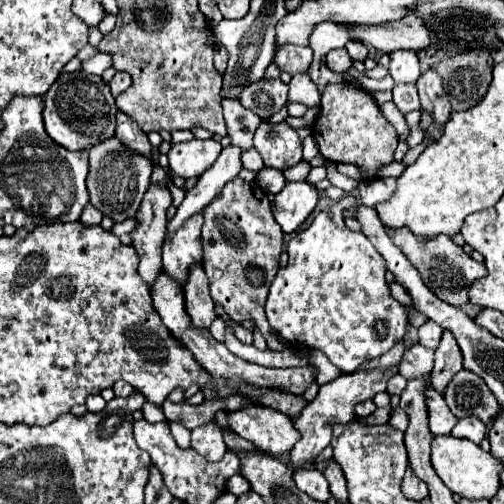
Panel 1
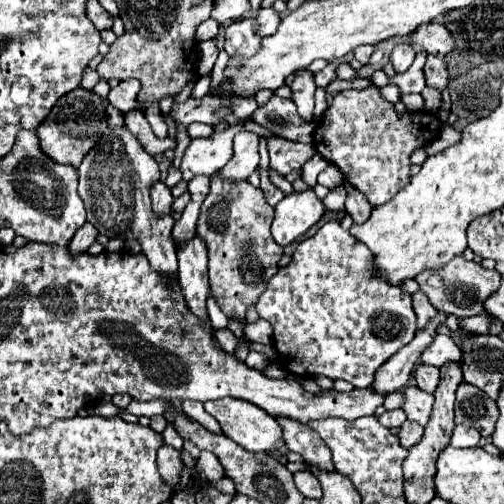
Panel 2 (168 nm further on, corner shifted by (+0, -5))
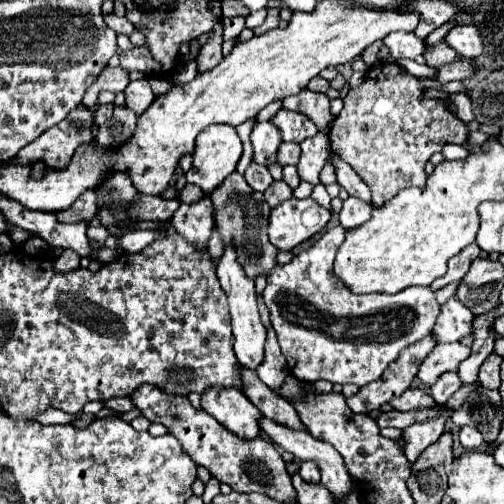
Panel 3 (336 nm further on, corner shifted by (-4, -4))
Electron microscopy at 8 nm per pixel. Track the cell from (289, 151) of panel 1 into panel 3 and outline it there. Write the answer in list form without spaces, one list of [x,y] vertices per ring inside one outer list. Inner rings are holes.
[[[282,142],[278,152],[276,152],[276,160],[280,166],[286,166],[286,164],[298,164],[298,158],[300,158],[300,146],[296,142]]]

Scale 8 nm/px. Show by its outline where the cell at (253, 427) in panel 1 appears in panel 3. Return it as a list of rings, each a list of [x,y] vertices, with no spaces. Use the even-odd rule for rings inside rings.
[[[210,390],[210,394],[202,394],[202,408],[214,416],[224,428],[228,428],[230,432],[234,432],[240,438],[258,438],[262,434],[260,428],[260,410],[256,410],[254,404],[248,402],[248,398],[240,392],[240,390]]]

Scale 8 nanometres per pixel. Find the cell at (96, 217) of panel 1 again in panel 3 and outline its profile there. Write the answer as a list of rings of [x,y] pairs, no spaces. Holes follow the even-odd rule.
[[[62,252],[58,258],[56,258],[56,270],[76,270],[80,266],[80,256],[76,252]]]

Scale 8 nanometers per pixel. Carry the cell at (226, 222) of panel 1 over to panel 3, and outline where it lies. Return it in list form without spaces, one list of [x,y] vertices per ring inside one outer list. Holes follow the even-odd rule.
[[[232,172],[214,192],[210,192],[212,208],[214,208],[214,222],[216,230],[222,236],[224,246],[234,246],[238,264],[246,272],[248,278],[256,278],[260,274],[268,274],[276,264],[278,248],[268,242],[268,222],[270,222],[270,206],[264,200],[262,192],[252,190],[244,176],[238,172]]]

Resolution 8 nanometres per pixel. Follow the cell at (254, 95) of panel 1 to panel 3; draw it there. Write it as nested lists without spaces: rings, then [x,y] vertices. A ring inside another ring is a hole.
[[[280,108],[278,114],[270,120],[274,126],[278,126],[284,142],[302,142],[306,138],[312,138],[318,134],[318,128],[306,114],[298,114],[294,110]]]

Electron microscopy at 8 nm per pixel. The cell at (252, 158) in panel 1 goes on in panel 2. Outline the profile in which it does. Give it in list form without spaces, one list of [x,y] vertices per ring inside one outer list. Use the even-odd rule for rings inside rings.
[[[260,169],[260,179],[262,179],[262,183],[260,183],[260,189],[264,191],[266,202],[268,205],[275,207],[278,204],[278,201],[282,201],[282,199],[284,199],[284,193],[282,193],[280,189],[276,189],[276,185],[270,181],[270,177],[268,177],[268,171]]]

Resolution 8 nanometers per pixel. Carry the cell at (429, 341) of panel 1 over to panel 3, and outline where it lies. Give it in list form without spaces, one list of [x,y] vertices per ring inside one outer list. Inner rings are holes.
[[[452,342],[452,344],[444,344],[444,346],[436,346],[420,364],[418,370],[418,378],[424,384],[432,384],[438,374],[442,372],[456,372],[458,364],[462,360],[466,360],[470,356],[470,346],[464,346],[460,342]]]

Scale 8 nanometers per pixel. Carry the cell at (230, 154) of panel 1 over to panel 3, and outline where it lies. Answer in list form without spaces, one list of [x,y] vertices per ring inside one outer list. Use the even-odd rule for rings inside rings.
[[[270,122],[256,124],[252,134],[250,134],[250,142],[252,142],[252,148],[254,148],[252,160],[256,164],[268,164],[270,160],[276,162],[274,154],[278,150],[278,142],[282,142],[276,126],[272,126]]]

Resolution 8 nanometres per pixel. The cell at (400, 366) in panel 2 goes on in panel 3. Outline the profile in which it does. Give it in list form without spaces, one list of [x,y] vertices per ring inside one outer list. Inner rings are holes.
[[[450,298],[446,304],[442,304],[438,320],[432,328],[436,344],[450,344],[468,336],[472,330],[472,318],[474,314],[466,306]]]

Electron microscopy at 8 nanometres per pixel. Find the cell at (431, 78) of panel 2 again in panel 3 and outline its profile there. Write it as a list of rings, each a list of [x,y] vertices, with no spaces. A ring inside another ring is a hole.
[[[438,42],[434,48],[426,50],[424,58],[426,58],[428,66],[438,68],[444,64],[452,64],[456,60],[456,54],[454,54],[454,50],[450,50],[450,46],[446,46],[446,42]]]

